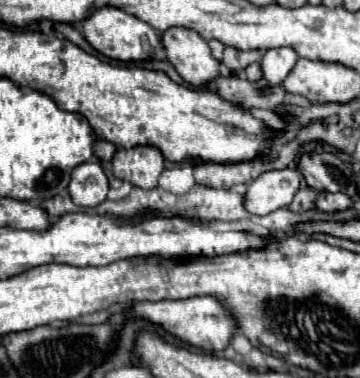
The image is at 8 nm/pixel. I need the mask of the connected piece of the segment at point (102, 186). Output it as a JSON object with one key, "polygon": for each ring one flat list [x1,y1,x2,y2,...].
{"polygon":[[83,162,73,170,69,182,69,196,77,206,99,206,107,198,109,182,99,164]]}

